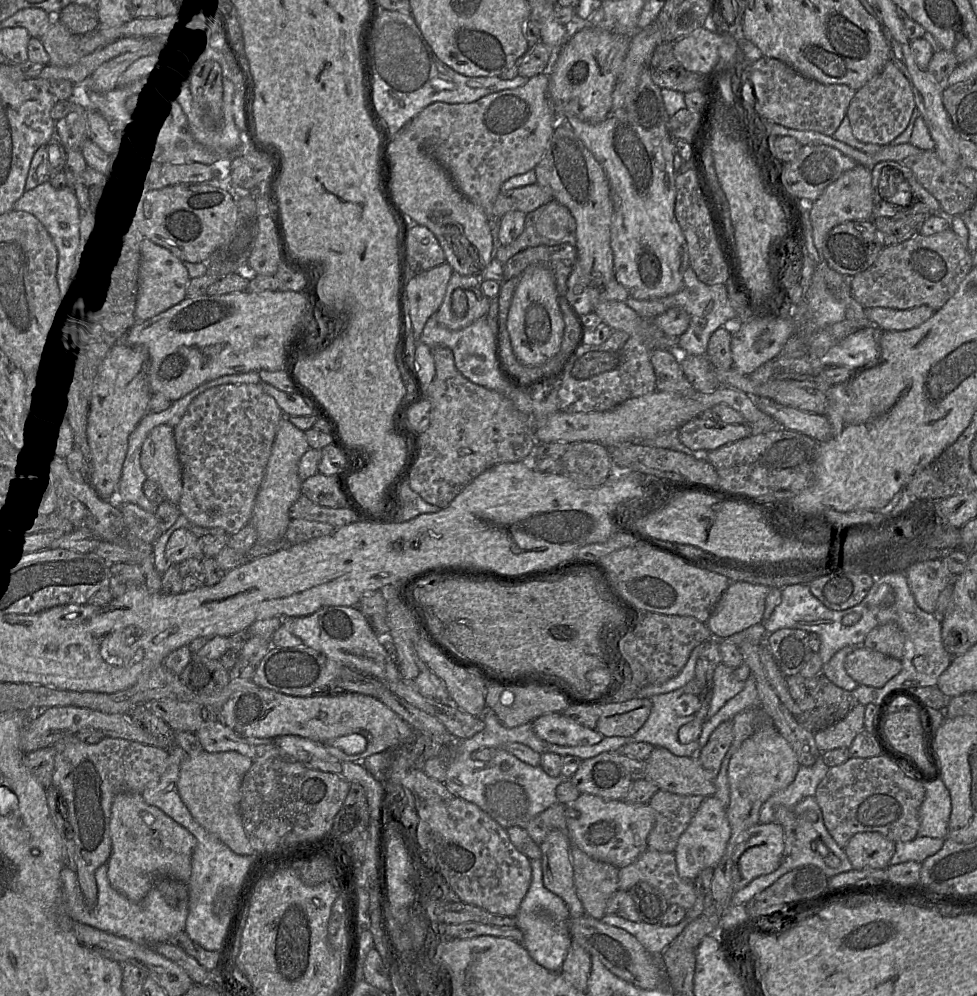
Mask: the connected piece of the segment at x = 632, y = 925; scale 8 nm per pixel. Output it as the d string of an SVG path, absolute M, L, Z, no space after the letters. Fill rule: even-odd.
M606 914L603 923L621 928L633 935L650 953L663 953L665 948L683 931L691 922L684 918L679 924L665 926L662 924L648 924L646 922L633 922L622 917Z

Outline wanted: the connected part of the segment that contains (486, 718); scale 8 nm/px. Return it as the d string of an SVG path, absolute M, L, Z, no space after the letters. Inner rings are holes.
M486 703L482 713L476 717L481 717L484 722L484 729L482 731L469 739L457 739L452 744L443 745L454 748L454 760L448 768L444 784L449 792L455 797L461 797L462 799L477 805L506 830L514 826L526 829L527 824L534 817L558 802L556 797L557 786L563 781L570 779L565 778L562 774L557 777L551 777L541 766L534 767L526 764L511 753L505 751L504 744L521 743L539 754L551 752L563 757L570 755L586 760L603 752L620 753L620 750L624 745L635 741L633 737L612 736L604 737L598 744L592 746L560 746L539 738L533 731L532 723L526 723L514 728L505 727L496 714L486 706Z

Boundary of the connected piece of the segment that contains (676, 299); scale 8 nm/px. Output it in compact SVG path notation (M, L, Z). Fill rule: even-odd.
M690 266L683 274L682 288L677 293L651 300L637 300L629 296L625 304L642 319L654 319L672 308L685 310L689 315L690 323L687 330L678 337L678 344L690 355L705 355L713 332L722 327L726 321L737 317L736 311L731 305L726 285L703 283Z

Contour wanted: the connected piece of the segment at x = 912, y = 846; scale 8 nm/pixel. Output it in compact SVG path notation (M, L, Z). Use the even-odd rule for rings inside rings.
M928 836L916 837L906 842L895 842L895 853L890 860L890 865L907 861L922 863L926 858L937 853L943 846L945 838Z

